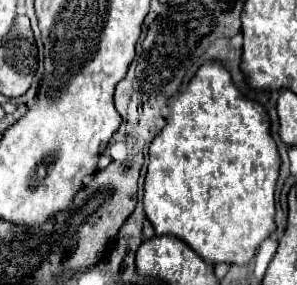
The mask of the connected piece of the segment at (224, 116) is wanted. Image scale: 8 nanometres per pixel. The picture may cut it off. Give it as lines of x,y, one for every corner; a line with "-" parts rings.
206,61
188,87
168,101
166,127
150,143
144,183
146,217
152,221
156,235
176,235
210,263
246,265
260,243
276,229
274,187
278,169
280,155
270,135
268,111
238,91
222,63

